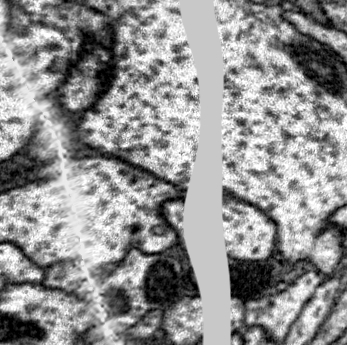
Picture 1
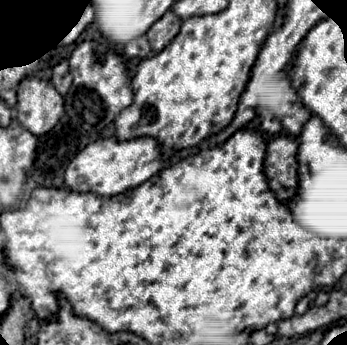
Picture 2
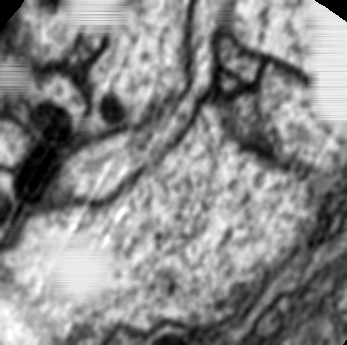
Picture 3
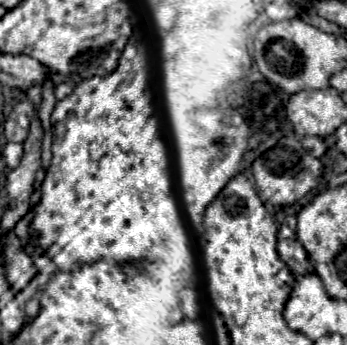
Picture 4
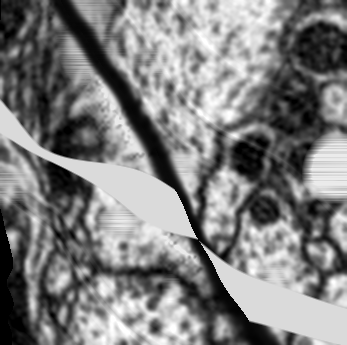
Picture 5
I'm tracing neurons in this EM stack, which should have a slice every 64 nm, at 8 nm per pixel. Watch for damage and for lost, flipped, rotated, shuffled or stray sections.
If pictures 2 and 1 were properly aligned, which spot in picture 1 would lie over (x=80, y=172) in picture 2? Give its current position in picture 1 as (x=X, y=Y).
(x=252, y=244)

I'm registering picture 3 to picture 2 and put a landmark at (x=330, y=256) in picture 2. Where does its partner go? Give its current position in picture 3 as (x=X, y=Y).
(x=328, y=186)

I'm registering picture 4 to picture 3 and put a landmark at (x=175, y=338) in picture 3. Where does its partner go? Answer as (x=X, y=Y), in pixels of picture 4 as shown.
(x=94, y=61)

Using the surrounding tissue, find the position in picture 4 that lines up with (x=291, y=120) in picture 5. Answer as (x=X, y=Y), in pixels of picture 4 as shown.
(x=262, y=123)

